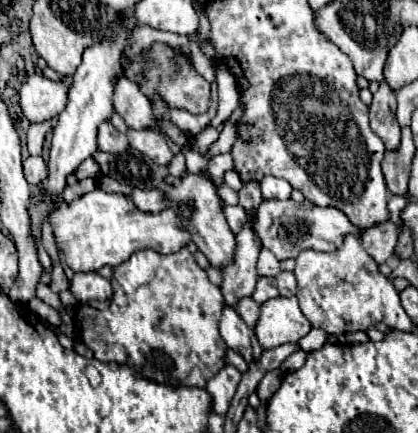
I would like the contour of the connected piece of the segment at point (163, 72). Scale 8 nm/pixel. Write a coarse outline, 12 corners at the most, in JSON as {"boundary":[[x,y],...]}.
{"boundary":[[166,43],[144,51],[138,87],[150,101],[208,110],[210,83],[190,53]]}

